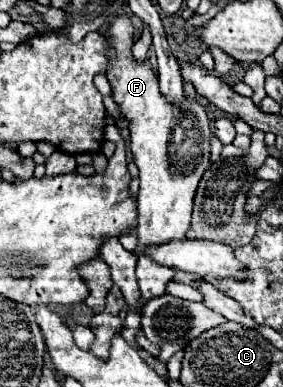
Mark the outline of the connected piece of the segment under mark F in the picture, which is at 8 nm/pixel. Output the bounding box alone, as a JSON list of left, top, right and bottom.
[107,18,209,244]

